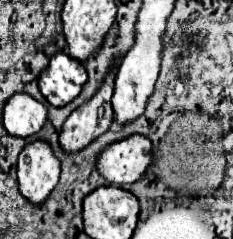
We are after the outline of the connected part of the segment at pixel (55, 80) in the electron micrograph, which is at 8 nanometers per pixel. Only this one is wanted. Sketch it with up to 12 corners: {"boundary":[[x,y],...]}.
{"boundary":[[56,53],[40,75],[54,107],[76,99],[88,81],[84,65]]}

